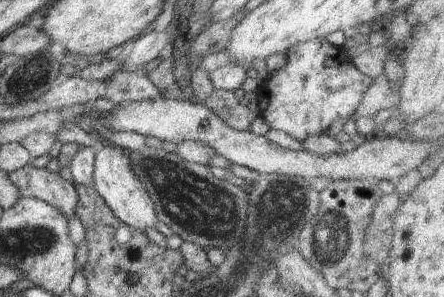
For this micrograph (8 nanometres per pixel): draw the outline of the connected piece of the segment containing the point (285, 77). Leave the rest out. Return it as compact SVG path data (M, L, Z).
M326 38L313 39L286 51L287 64L284 68L271 72L262 80L258 89L257 101L259 114L264 118L270 130L283 131L286 135L303 142L310 135L324 135L328 127L338 119L352 119L364 93L373 82L367 75L356 69L346 49L334 46Z

